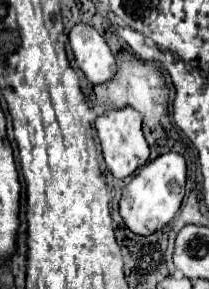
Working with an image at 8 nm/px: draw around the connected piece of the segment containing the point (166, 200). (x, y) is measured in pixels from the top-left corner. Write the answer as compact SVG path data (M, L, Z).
M169 152L145 164L133 176L133 180L123 190L123 196L119 202L119 214L123 216L127 228L133 234L149 236L161 230L177 214L183 194L185 194L185 160L181 154Z

